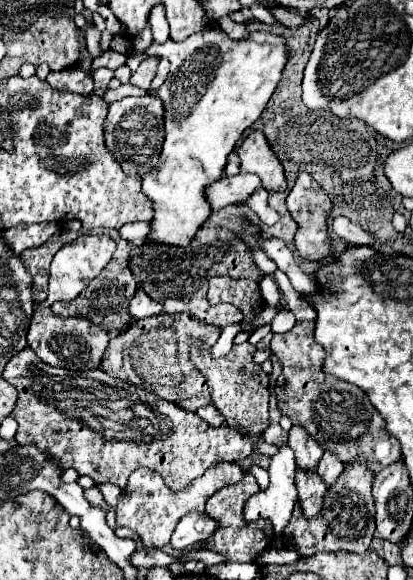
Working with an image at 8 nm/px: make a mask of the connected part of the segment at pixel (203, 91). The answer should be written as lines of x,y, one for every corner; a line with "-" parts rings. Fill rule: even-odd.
209,22
201,32
191,34
185,42
153,42
147,52
134,51
131,56
132,72
148,56
163,56
171,62
167,80
155,90
155,96
163,102
165,110
165,142
157,166
147,174
147,178
143,178
143,194
155,204
155,216
151,220
151,232
147,238
171,246
187,246
187,242
191,242
193,234
211,214
211,208
203,196
205,186
223,176
229,152
235,148
241,134
265,110
287,64
289,44
283,36
271,32
253,32
241,40
231,40
217,22

